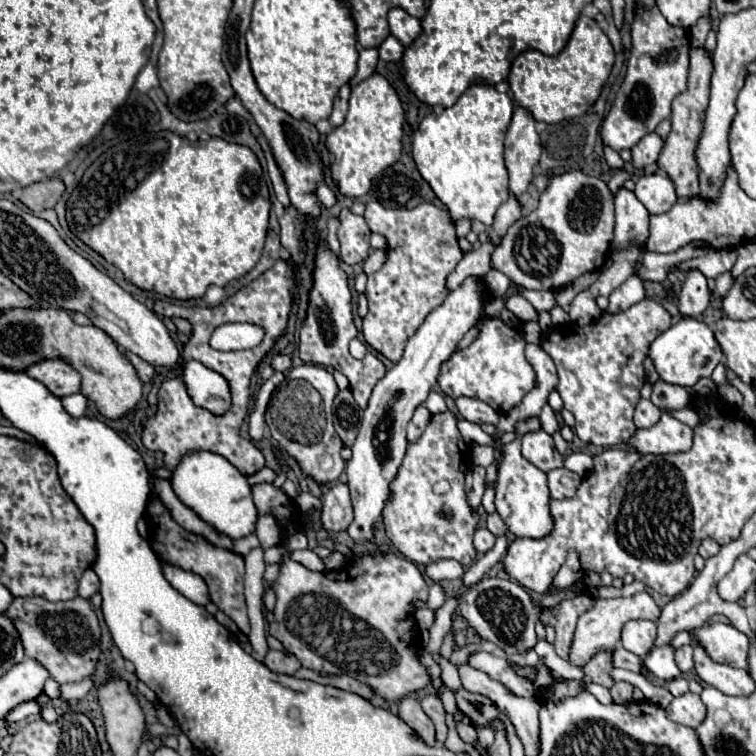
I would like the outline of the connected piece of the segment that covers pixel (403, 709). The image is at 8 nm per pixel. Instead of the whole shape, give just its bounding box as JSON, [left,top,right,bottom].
[399,697,435,745]

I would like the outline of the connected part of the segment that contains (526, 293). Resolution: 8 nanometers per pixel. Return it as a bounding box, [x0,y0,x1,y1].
[517,289,557,311]

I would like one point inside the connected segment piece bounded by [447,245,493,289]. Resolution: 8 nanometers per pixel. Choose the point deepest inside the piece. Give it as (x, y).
(477, 262)

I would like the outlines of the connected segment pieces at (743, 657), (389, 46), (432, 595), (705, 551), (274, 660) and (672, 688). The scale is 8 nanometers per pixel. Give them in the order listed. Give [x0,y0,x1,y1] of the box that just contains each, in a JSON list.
[[693,623,749,667],[379,35,405,63],[427,583,445,611],[699,539,721,559],[263,651,301,675],[668,677,689,697]]

